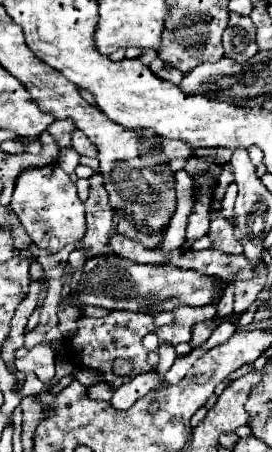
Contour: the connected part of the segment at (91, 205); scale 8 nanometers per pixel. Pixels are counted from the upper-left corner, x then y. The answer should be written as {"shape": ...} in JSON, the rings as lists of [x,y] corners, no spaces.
{"shape":[[[95,174],[89,178],[91,190],[89,198],[85,202],[87,212],[87,232],[83,240],[79,242],[79,248],[87,252],[87,256],[97,256],[99,252],[105,252],[107,242],[111,238],[113,230],[113,210],[107,202],[107,190],[103,186],[103,176]]]}

